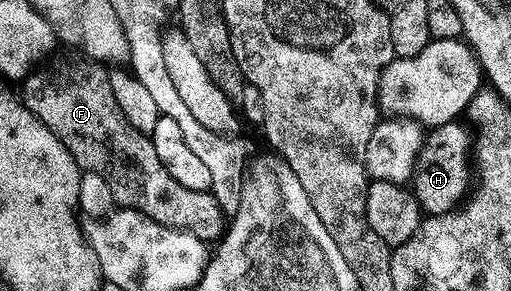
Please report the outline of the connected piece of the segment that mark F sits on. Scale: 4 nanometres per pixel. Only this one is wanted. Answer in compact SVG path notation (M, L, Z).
M84 55L57 56L38 64L24 78L19 96L27 108L71 151L82 171L107 179L120 208L139 211L163 227L183 229L206 243L216 242L227 228L227 213L225 217L212 192L187 191L183 183L171 179L167 167L155 155L152 136L131 127L127 115L119 111L109 82L110 70Z

